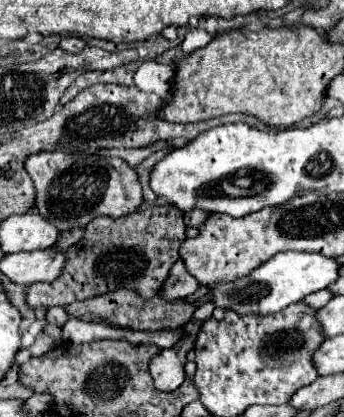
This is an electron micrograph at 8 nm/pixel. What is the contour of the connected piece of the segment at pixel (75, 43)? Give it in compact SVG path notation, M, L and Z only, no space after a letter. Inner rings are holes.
M64 36L60 42L60 48L66 52L80 52L84 46L86 46L86 42L80 36Z

